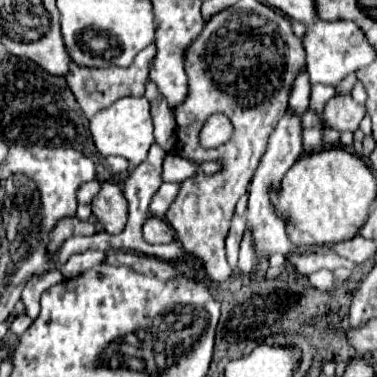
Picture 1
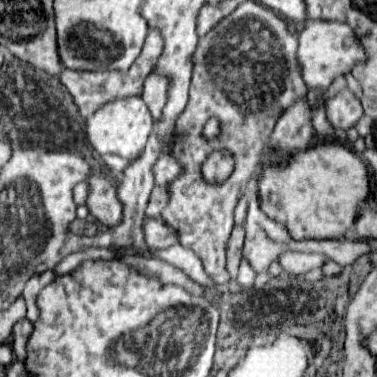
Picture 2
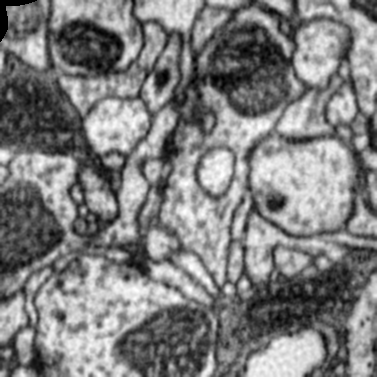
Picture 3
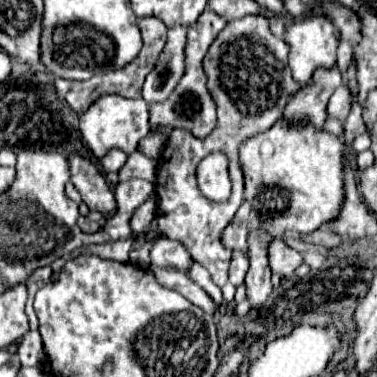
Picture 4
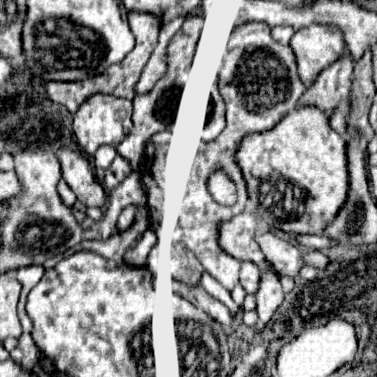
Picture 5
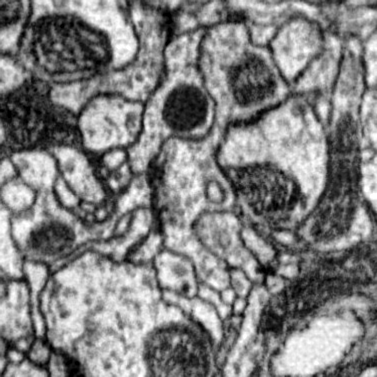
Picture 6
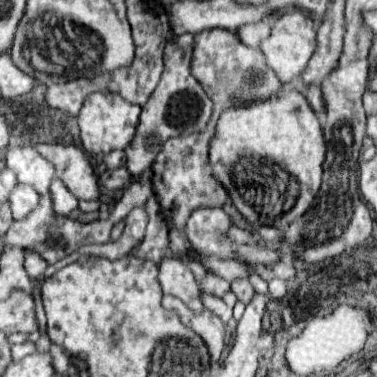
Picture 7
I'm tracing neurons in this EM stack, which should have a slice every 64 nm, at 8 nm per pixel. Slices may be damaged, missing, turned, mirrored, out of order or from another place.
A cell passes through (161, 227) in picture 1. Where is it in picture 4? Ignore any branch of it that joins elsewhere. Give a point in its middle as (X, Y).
(164, 252)

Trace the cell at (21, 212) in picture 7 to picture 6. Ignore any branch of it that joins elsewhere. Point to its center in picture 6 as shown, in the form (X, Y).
(14, 192)

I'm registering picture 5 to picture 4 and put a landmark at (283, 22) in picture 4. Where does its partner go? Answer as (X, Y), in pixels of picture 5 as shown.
(296, 24)

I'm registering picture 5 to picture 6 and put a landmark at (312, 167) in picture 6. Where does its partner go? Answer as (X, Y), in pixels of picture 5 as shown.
(324, 169)

